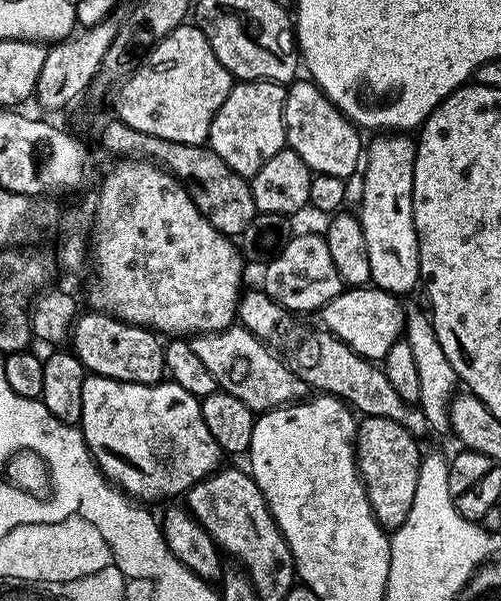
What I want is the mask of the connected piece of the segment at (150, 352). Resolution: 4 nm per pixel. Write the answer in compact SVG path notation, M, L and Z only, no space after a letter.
M102 311L85 312L72 324L70 336L71 350L82 361L85 372L127 383L159 383L165 378L165 344L157 332L125 323Z

